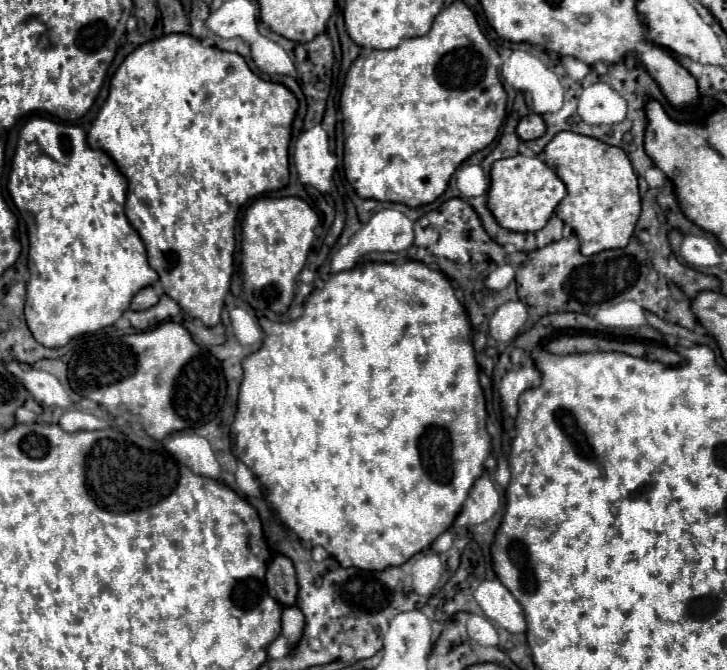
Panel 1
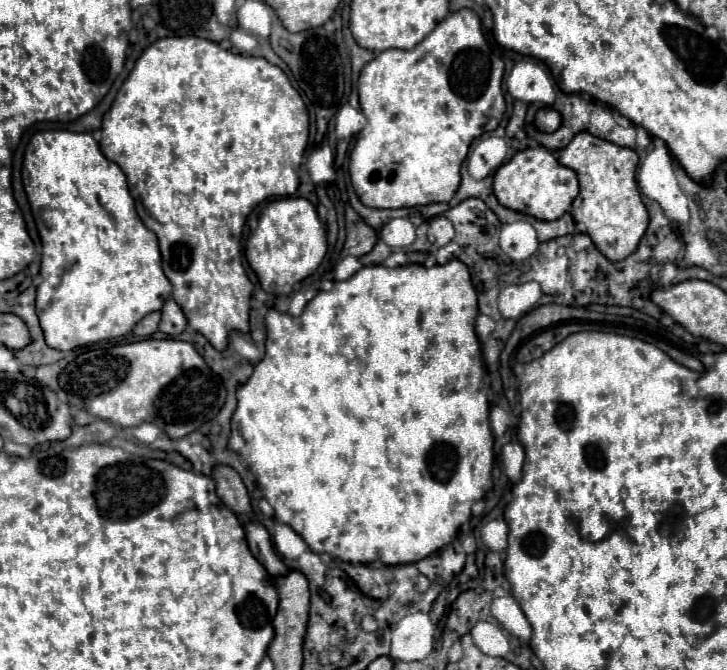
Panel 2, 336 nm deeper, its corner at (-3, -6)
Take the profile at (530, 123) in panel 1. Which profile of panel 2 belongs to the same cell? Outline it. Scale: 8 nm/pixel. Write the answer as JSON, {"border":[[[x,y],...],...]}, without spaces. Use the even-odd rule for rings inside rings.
{"border":[[[541,108],[535,114],[535,126],[541,132],[555,132],[561,126],[561,114],[555,108]]]}

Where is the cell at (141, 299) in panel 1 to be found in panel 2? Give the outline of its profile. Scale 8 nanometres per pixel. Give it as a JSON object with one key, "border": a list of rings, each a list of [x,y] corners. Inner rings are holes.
{"border":[[[151,312],[151,314],[147,314],[147,316],[139,322],[139,326],[135,326],[133,332],[135,332],[137,336],[151,336],[151,334],[157,330],[159,320],[161,320],[159,312]]]}

